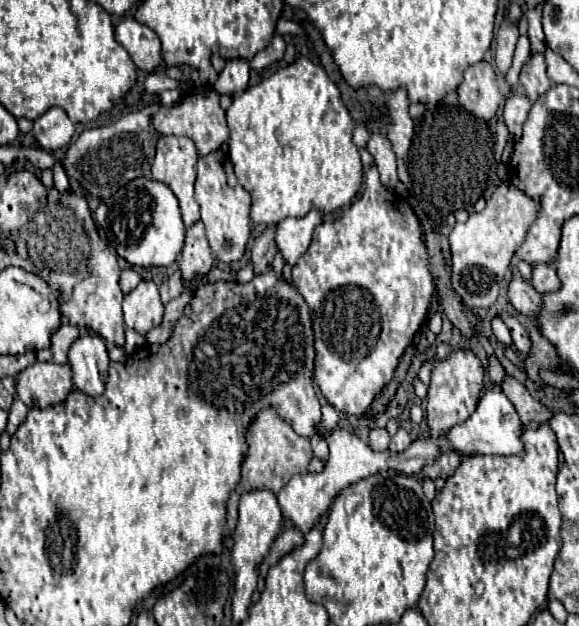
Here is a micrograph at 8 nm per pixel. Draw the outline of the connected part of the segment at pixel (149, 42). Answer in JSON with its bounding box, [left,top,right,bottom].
[115,17,163,73]

